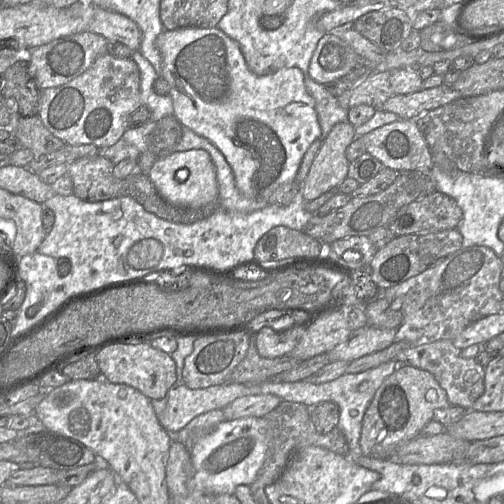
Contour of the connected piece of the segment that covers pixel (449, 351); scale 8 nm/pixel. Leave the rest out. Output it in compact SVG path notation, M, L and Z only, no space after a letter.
M450 340L409 347L399 352L395 360L397 369L402 366L413 366L431 373L447 393L451 406L460 406L466 411L471 410L473 403L484 393L484 367L477 363L476 358L464 358L461 350Z

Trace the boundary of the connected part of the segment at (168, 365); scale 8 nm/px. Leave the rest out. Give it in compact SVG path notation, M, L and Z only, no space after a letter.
M147 340L109 345L95 355L100 367L101 377L104 380L115 384L129 385L150 400L164 398L176 382L176 363L172 357L153 348Z

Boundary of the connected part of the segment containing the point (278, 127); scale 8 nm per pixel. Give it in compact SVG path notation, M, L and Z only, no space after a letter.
M217 26L213 28L185 27L164 30L158 35L156 45L162 57L162 77L169 84L169 95L173 101L173 115L182 126L208 139L222 152L232 168L236 187L242 195L251 199L268 199L279 186L294 181L305 152L321 135L314 99L306 89L303 73L299 68L287 67L268 75L256 75L248 68L240 46Z

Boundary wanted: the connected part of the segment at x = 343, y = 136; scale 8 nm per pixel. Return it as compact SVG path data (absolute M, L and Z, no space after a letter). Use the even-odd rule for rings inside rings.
M348 121L333 126L323 140L303 182L305 202L338 188L347 178L349 161L345 153L355 137L355 128Z

